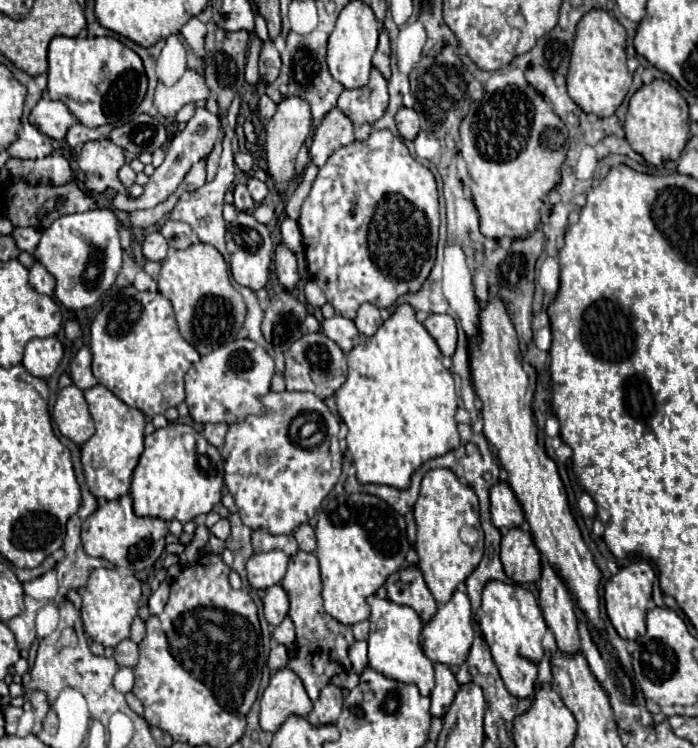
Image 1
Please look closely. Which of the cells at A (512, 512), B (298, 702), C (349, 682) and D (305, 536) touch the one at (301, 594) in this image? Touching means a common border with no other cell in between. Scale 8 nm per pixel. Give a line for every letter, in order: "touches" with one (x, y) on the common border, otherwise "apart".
A: apart
B: touches (301, 682)
C: touches (337, 674)
D: touches (305, 551)

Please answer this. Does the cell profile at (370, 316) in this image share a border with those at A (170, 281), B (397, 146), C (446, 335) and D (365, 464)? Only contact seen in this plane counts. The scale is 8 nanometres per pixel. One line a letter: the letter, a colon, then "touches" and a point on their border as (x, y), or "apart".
A: apart
B: touches (362, 304)
C: apart
D: touches (375, 331)

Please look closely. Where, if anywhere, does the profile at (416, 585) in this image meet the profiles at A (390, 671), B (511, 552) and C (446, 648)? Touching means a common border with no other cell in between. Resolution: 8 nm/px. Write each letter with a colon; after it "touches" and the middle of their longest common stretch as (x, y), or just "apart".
A: touches (408, 606)
B: apart
C: touches (433, 615)

